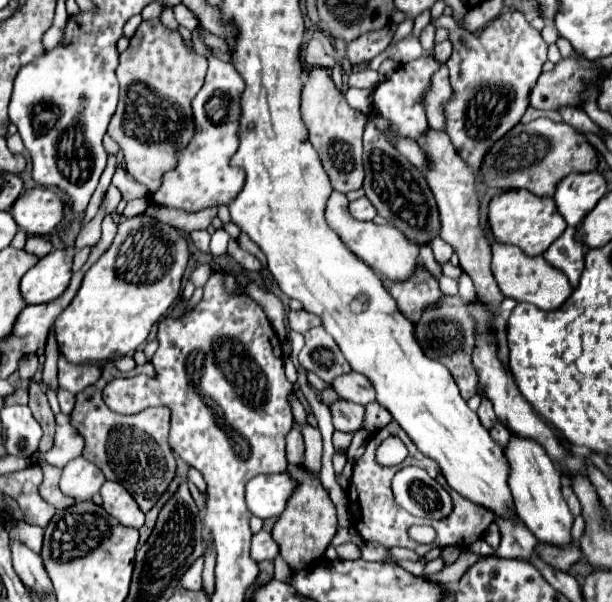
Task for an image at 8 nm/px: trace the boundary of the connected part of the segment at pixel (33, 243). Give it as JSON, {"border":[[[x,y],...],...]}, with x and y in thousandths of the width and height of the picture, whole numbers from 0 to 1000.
{"border":[[[46,394],[39,414],[46,420],[59,420],[62,427],[72,427],[72,424],[78,424],[85,417],[85,404],[75,394]]]}

